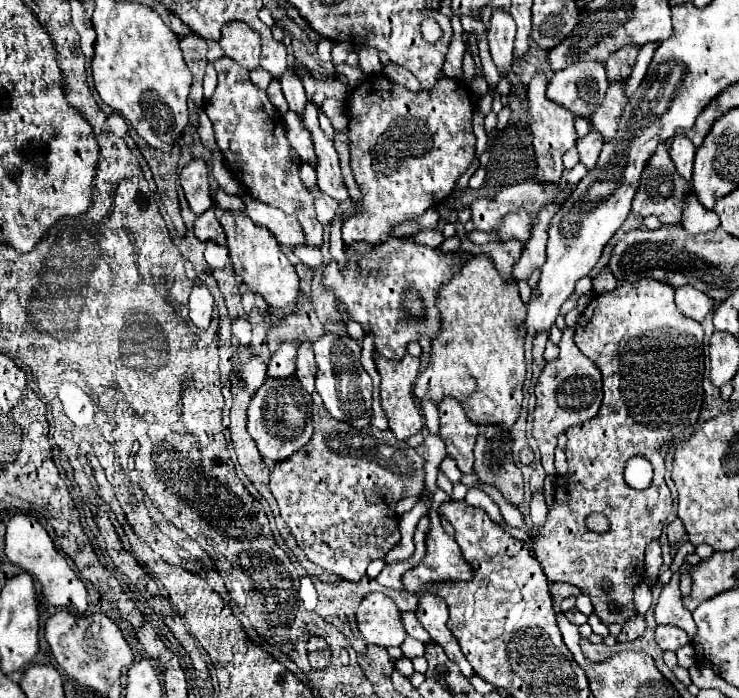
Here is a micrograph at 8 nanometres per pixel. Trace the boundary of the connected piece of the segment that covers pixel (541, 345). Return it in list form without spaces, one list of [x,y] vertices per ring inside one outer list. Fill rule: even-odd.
[[[541,332],[541,334],[537,334],[537,338],[535,338],[535,342],[533,342],[533,358],[535,358],[535,362],[539,362],[541,366],[545,364],[545,360],[543,360],[543,350],[545,350],[545,342],[549,340],[549,334],[547,332]]]

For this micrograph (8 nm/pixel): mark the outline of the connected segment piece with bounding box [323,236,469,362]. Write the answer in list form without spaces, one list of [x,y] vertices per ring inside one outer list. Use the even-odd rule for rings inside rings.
[[[391,236],[365,254],[345,250],[347,264],[343,272],[335,260],[327,262],[323,268],[323,286],[331,290],[335,300],[345,306],[349,318],[363,326],[365,334],[375,336],[375,352],[387,360],[399,362],[407,354],[407,344],[419,340],[419,334],[433,340],[441,332],[441,314],[439,308],[435,308],[439,288],[445,286],[457,272],[461,272],[461,264],[465,264],[467,256],[469,252],[465,250],[443,252],[441,248],[417,244],[407,236]],[[405,284],[421,288],[423,306],[427,311],[425,320],[405,318],[401,303],[401,292],[405,290]]]

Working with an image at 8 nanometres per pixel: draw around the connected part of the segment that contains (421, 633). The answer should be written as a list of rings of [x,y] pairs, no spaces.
[[[403,612],[403,624],[405,624],[405,630],[407,630],[409,636],[421,640],[423,644],[429,644],[429,642],[431,642],[429,632],[425,632],[425,628],[421,626],[421,622],[417,620],[415,614],[411,614],[411,612]]]

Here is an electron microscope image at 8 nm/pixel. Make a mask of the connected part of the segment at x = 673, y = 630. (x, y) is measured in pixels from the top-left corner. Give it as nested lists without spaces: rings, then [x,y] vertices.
[[[661,624],[655,630],[655,640],[661,646],[661,650],[673,650],[673,652],[677,652],[679,648],[689,644],[689,634],[683,632],[683,628]]]

